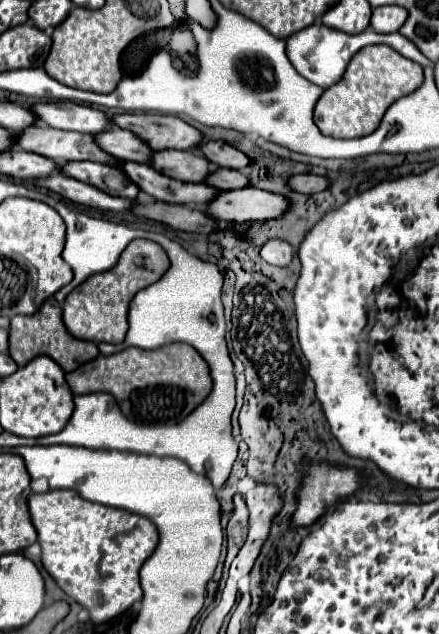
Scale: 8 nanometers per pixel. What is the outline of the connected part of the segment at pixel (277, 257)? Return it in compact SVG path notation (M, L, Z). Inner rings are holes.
M268 240L262 250L260 250L260 256L272 264L272 266L288 266L292 262L292 256L294 256L294 250L288 242L284 240Z

